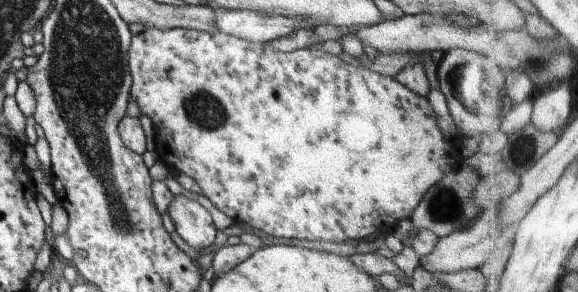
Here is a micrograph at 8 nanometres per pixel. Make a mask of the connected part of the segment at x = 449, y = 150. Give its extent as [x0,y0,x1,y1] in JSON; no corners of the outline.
[127,27,471,243]

